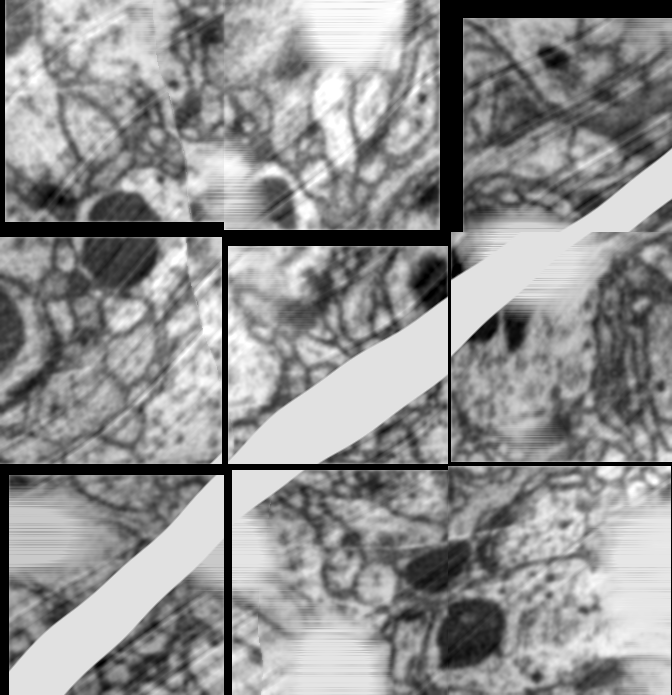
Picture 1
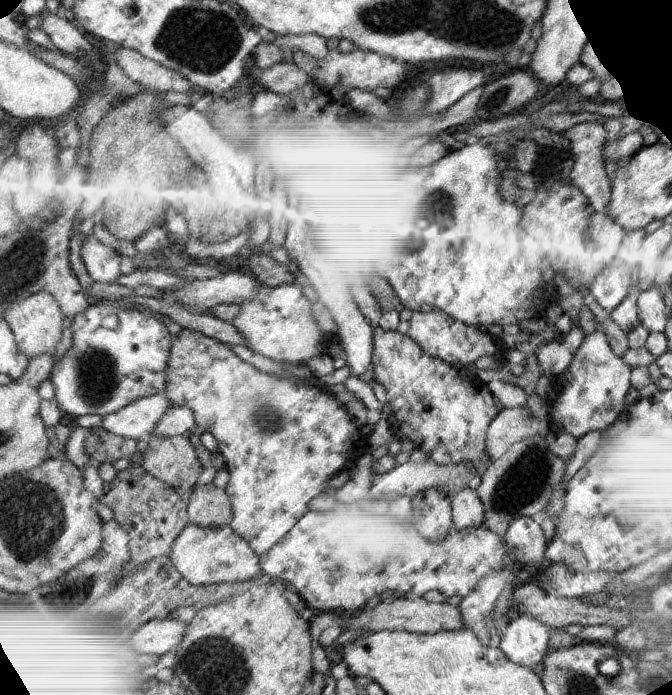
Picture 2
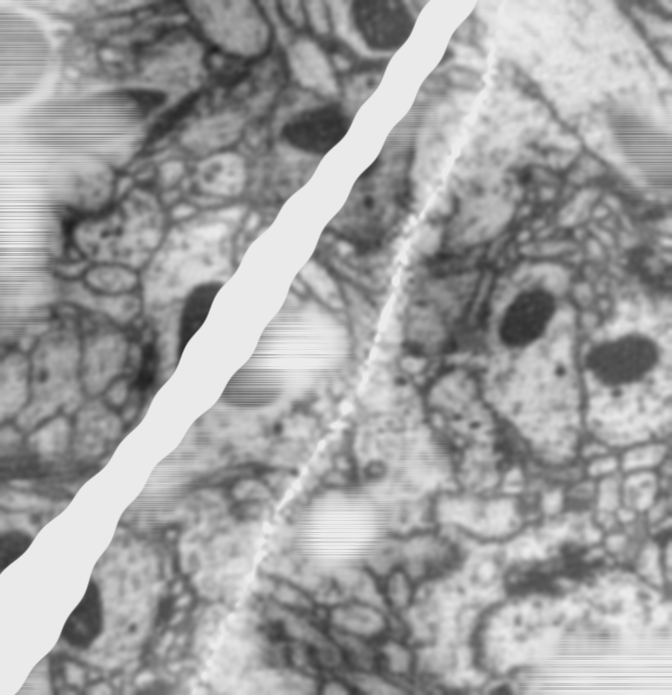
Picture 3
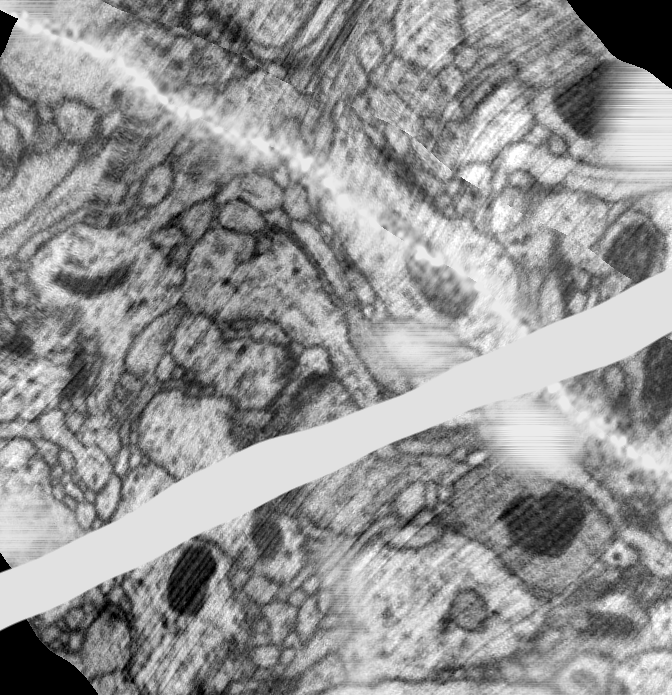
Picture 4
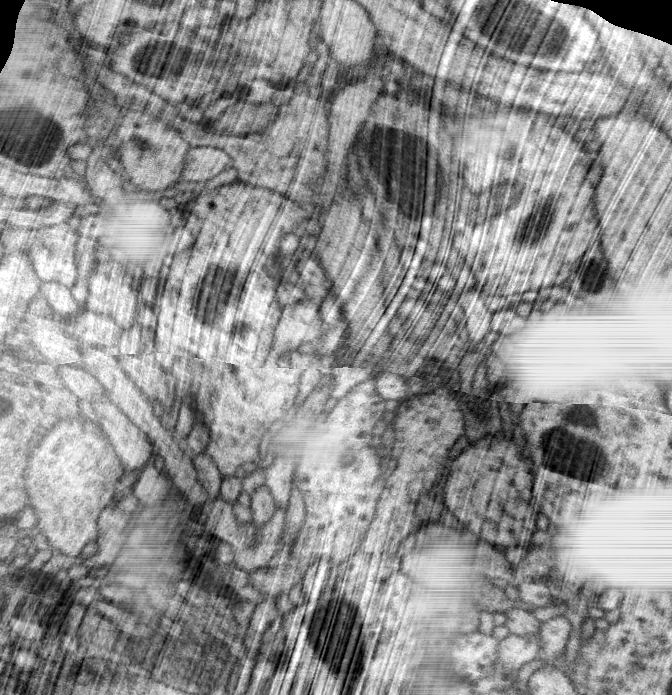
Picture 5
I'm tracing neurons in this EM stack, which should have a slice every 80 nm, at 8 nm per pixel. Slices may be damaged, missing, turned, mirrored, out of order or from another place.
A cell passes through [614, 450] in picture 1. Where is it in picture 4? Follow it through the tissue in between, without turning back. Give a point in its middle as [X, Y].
[105, 503]

